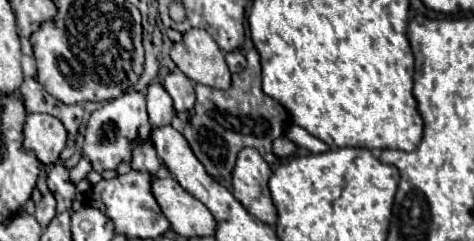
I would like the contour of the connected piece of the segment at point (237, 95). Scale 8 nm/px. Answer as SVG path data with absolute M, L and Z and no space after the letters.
M257 50L245 54L247 66L241 72L231 74L231 86L227 90L209 88L203 84L195 86L195 108L189 112L183 136L189 142L197 160L207 168L213 178L231 180L231 170L235 166L237 154L241 148L255 148L267 164L275 164L277 158L271 152L271 142L283 136L283 130L289 126L289 114L273 98L265 96L261 90L261 64Z

